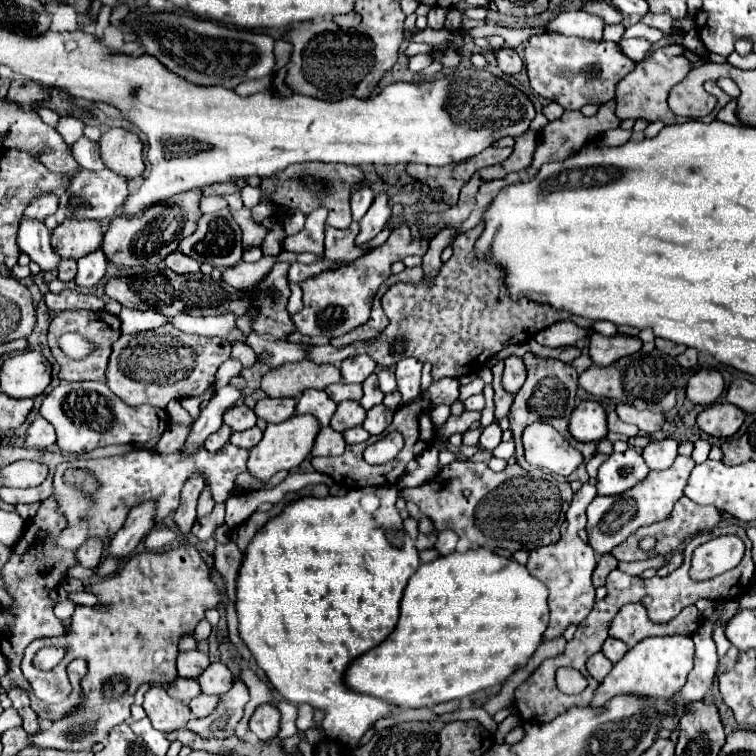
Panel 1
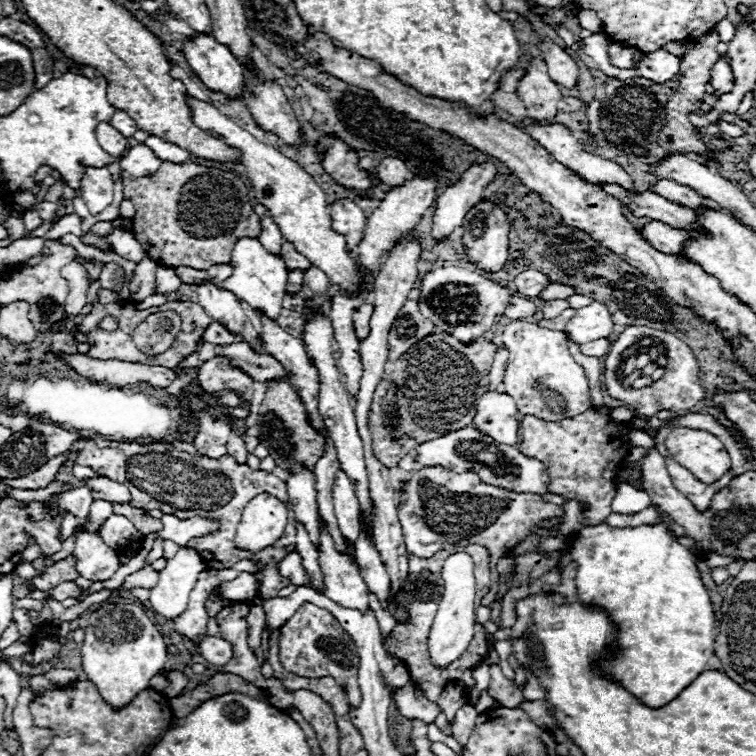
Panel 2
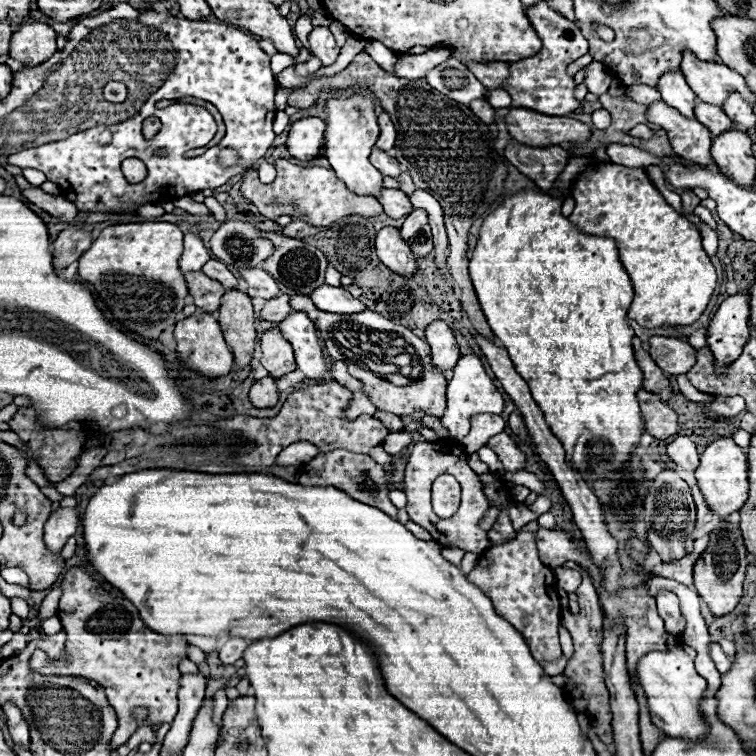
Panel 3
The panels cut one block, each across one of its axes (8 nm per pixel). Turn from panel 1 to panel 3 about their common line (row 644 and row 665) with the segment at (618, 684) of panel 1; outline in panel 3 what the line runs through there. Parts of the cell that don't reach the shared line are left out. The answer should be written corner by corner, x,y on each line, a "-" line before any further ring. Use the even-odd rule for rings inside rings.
680,644
678,648
670,650
648,652
636,664
636,682
644,690
652,722
662,732
674,738
698,740
704,738
710,730
708,722
702,718
698,708
698,702
706,690
706,680
700,678
694,670
694,656
696,652
690,646

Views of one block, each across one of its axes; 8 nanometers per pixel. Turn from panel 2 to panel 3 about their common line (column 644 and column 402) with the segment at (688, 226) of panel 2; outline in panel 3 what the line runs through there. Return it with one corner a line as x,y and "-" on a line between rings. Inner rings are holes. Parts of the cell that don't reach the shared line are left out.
384,188
384,190
382,190
382,196
380,196
378,200
380,200
380,204
384,206
384,212
386,212
390,218
408,216
408,214
414,210
408,194
404,194
402,190
388,190
388,188

